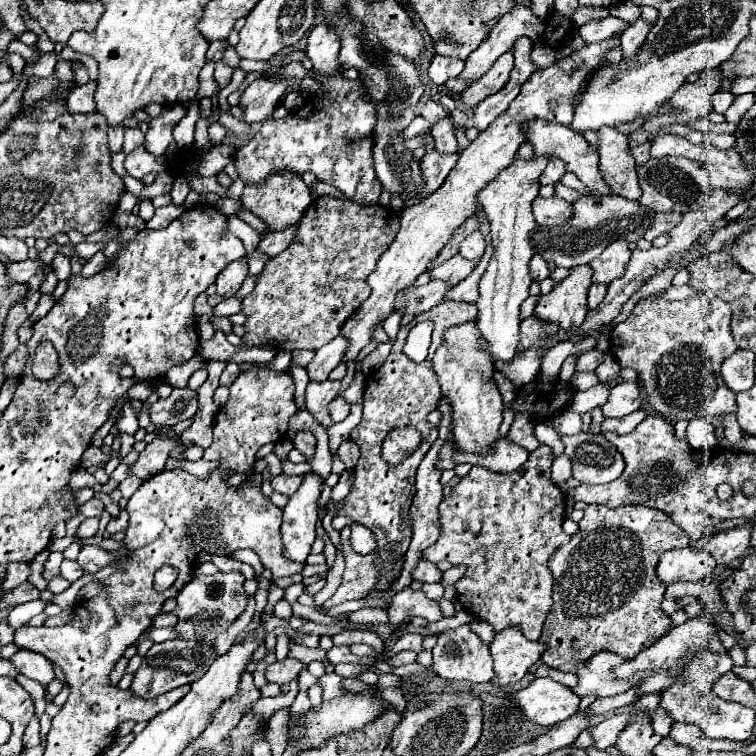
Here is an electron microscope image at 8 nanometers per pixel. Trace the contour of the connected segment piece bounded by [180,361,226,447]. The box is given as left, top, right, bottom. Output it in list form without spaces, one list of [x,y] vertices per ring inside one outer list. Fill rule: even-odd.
[[[210,361],[208,363],[208,379],[206,383],[198,389],[198,411],[194,415],[192,425],[180,435],[180,441],[184,443],[194,443],[200,447],[208,447],[212,443],[212,425],[216,417],[216,405],[212,401],[212,395],[218,387],[220,373],[224,371],[226,361]]]

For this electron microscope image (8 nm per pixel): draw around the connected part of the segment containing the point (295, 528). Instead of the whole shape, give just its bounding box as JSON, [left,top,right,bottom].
[282,473,324,563]

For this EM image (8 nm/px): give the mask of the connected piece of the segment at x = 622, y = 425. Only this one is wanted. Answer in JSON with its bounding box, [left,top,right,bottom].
[602,409,648,435]

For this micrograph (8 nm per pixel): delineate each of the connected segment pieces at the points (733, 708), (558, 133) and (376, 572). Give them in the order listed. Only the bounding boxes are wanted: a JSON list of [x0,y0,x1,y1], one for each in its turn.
[[660,647,754,741],[526,119,612,197],[322,301,478,609]]

